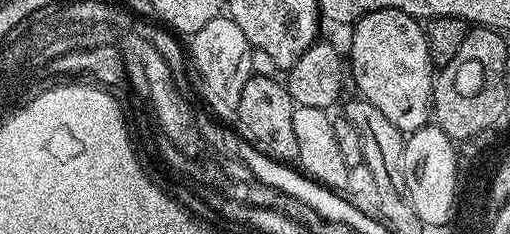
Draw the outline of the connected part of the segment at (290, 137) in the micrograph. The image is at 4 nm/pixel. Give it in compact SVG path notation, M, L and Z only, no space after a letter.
M254 74L248 84L244 84L244 92L240 95L236 133L248 144L252 144L252 148L264 152L264 156L273 158L275 162L293 163L298 156L296 132L292 128L294 108L292 96L277 77L265 78Z

